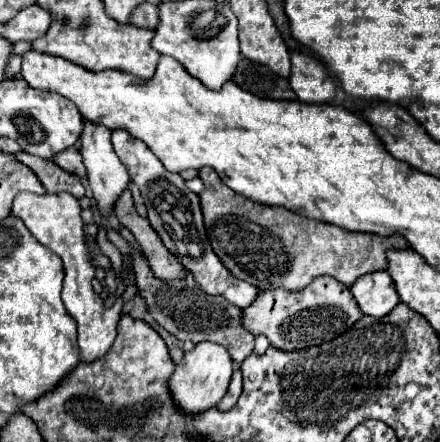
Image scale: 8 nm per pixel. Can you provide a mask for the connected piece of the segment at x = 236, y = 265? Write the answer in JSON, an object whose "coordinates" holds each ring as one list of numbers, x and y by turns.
{"coordinates":[[202,168,200,178,206,184,206,190,200,194,204,224,216,256,236,278,256,284,260,290,284,288,294,292,306,288,318,276,332,276,352,286,364,274,386,270,388,250,410,248,402,236,380,238,344,232,334,224,308,220,284,208,264,208,232,192,212,168]]}

